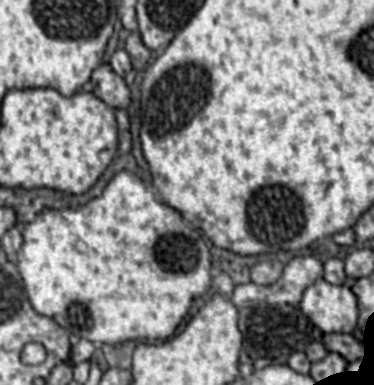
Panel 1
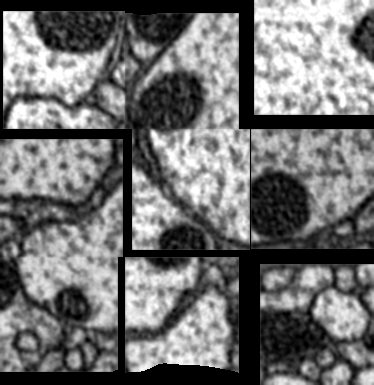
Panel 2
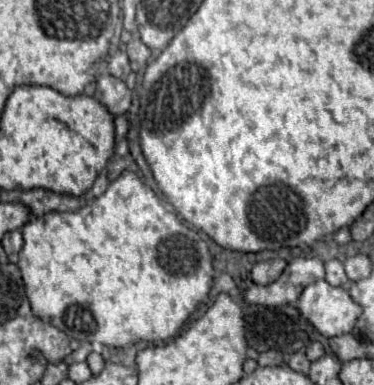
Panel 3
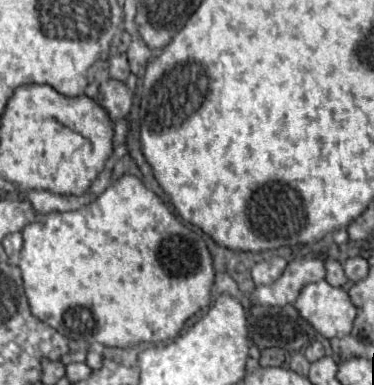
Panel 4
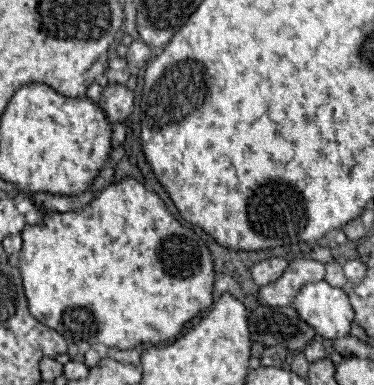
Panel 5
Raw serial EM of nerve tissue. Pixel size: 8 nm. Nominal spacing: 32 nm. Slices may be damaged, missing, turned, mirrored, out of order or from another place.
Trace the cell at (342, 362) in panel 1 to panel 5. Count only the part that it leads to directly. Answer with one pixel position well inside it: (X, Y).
(322, 373)

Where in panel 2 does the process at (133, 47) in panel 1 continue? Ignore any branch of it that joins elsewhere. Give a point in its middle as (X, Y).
(130, 66)

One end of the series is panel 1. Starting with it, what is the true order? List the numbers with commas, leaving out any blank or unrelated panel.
1, 2, 3, 4, 5

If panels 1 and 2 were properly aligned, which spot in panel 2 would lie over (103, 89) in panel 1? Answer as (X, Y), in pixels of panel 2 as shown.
(105, 99)

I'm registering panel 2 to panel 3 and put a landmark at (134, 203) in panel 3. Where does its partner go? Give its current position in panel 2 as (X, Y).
(141, 196)

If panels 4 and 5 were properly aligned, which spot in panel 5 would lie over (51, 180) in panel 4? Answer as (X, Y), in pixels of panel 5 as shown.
(51, 180)

